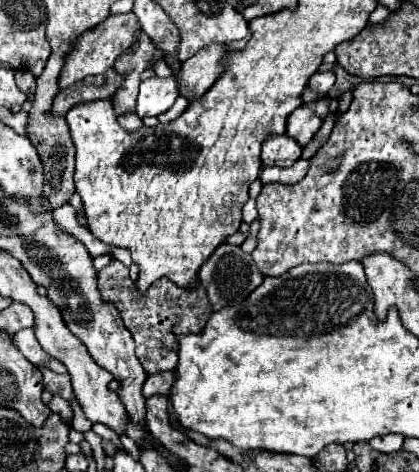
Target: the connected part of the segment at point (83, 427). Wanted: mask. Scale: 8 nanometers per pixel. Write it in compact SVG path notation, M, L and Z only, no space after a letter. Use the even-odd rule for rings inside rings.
M74 399L72 403L70 403L72 407L72 411L74 411L74 419L72 419L72 427L76 429L76 431L88 431L90 427L92 427L92 421L90 419L86 419L86 415L82 413L82 407L80 407L78 401Z

